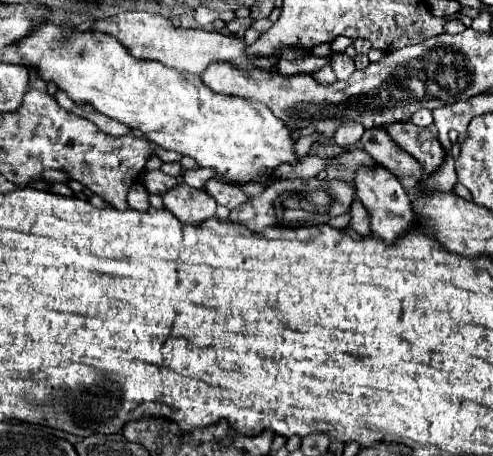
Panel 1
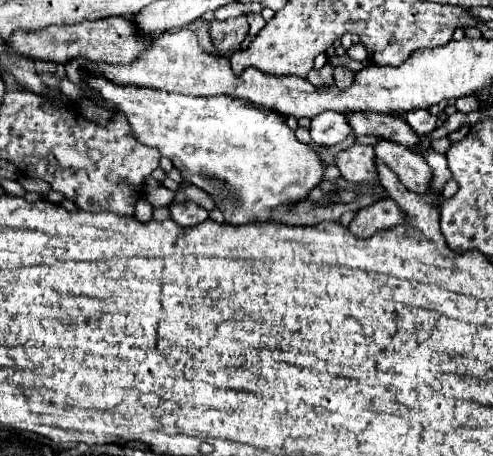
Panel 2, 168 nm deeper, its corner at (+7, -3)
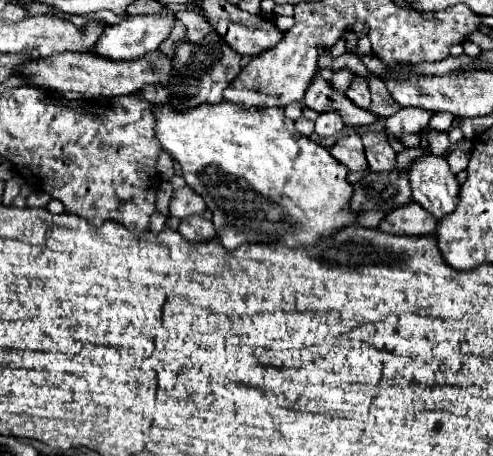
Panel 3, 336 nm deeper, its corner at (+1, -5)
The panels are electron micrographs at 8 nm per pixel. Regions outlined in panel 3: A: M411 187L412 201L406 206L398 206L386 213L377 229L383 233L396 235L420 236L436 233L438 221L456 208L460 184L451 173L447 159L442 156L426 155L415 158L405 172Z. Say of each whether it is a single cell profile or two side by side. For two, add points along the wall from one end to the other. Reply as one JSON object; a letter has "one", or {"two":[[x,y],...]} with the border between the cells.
{"A":{"two":[[412,201],[420,203],[437,221]]}}

